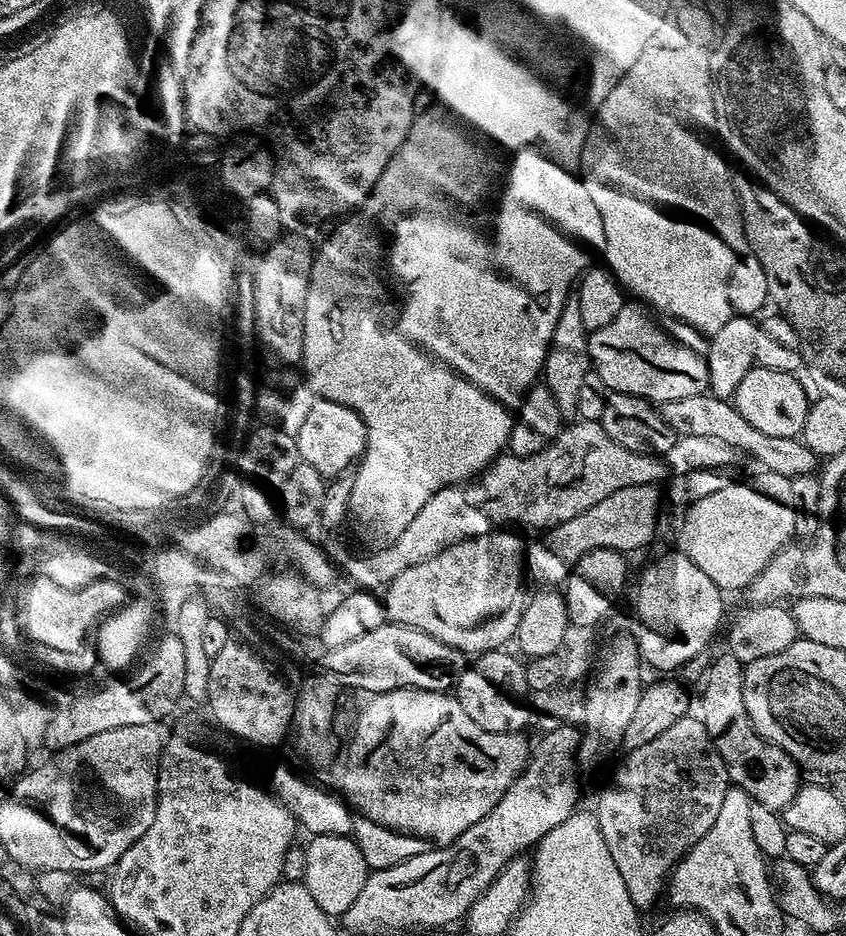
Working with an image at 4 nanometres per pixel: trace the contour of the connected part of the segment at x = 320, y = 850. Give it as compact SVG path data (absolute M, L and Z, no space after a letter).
M314 836L307 841L304 848L306 854L306 874L302 883L314 902L322 906L326 915L333 918L343 917L346 910L358 898L362 886L366 886L366 878L369 874L369 866L366 858L362 858L362 850L356 845L352 836Z

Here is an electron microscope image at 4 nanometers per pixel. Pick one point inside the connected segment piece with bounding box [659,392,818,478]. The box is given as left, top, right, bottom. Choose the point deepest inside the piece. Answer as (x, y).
(710, 416)

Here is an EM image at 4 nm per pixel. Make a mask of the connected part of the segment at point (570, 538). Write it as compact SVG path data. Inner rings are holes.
M646 484L644 486L626 486L622 490L614 490L610 498L602 498L602 502L597 502L590 506L590 510L585 510L583 514L578 514L570 518L570 522L562 522L557 528L549 528L543 533L541 540L536 540L528 548L528 559L526 562L526 572L540 583L540 586L560 586L567 581L572 573L572 567L584 554L590 554L590 550L595 548L609 548L618 550L625 554L633 554L639 548L644 548L656 536L656 523L660 520L660 500L662 504L662 492L657 485Z

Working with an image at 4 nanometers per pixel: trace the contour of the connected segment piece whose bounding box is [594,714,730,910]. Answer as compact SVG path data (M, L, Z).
M692 714L678 718L678 722L674 722L674 726L670 726L665 732L658 734L658 738L654 738L651 742L646 742L646 746L638 746L631 749L627 755L628 757L613 770L612 777L608 780L608 785L601 790L600 797L596 800L594 814L598 818L598 826L602 830L602 838L606 841L606 846L610 849L611 856L614 857L614 863L618 865L618 874L622 874L622 882L626 882L626 891L630 894L630 902L634 902L636 909L645 910L644 908L650 907L659 896L663 897L665 895L672 870L676 867L677 862L704 837L706 830L710 830L710 826L714 826L714 822L718 822L718 810L722 810L722 798L726 798L726 790L730 786L730 781L728 778L728 767L724 765L722 758L718 754L716 741L712 739L703 722Z

